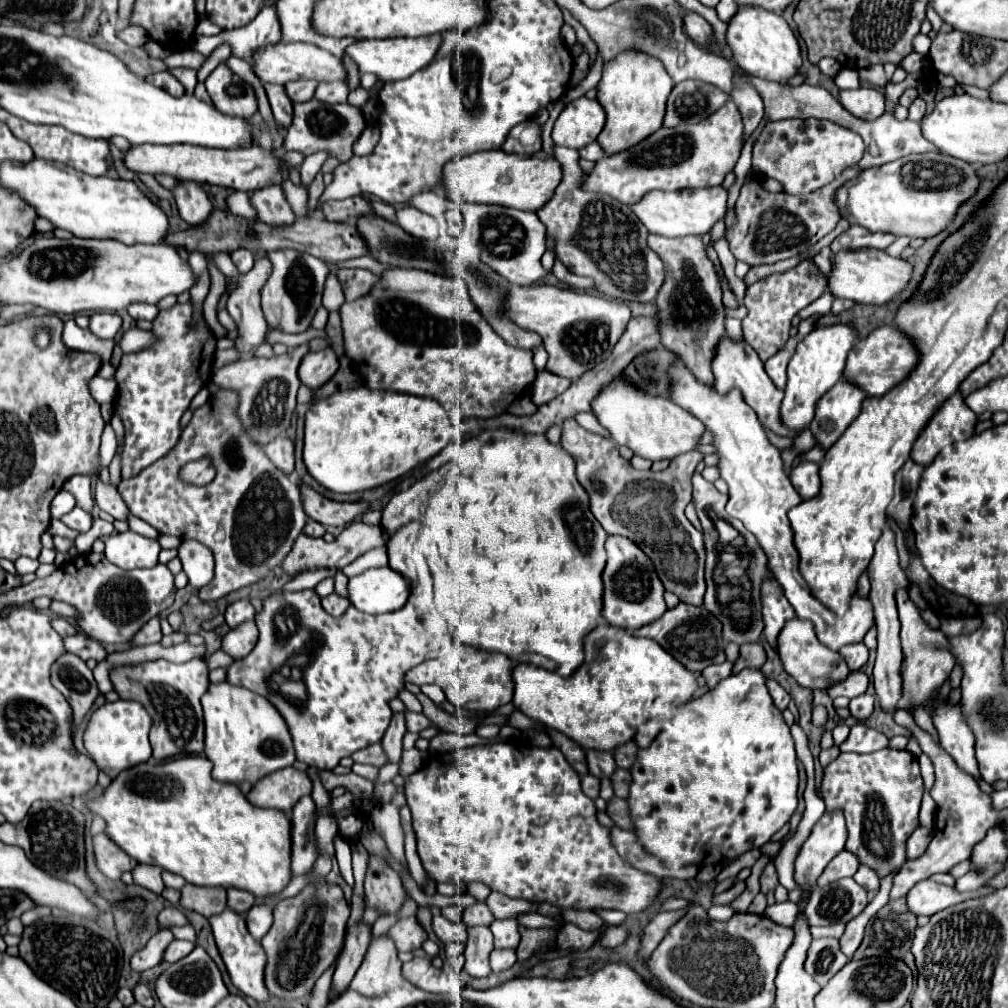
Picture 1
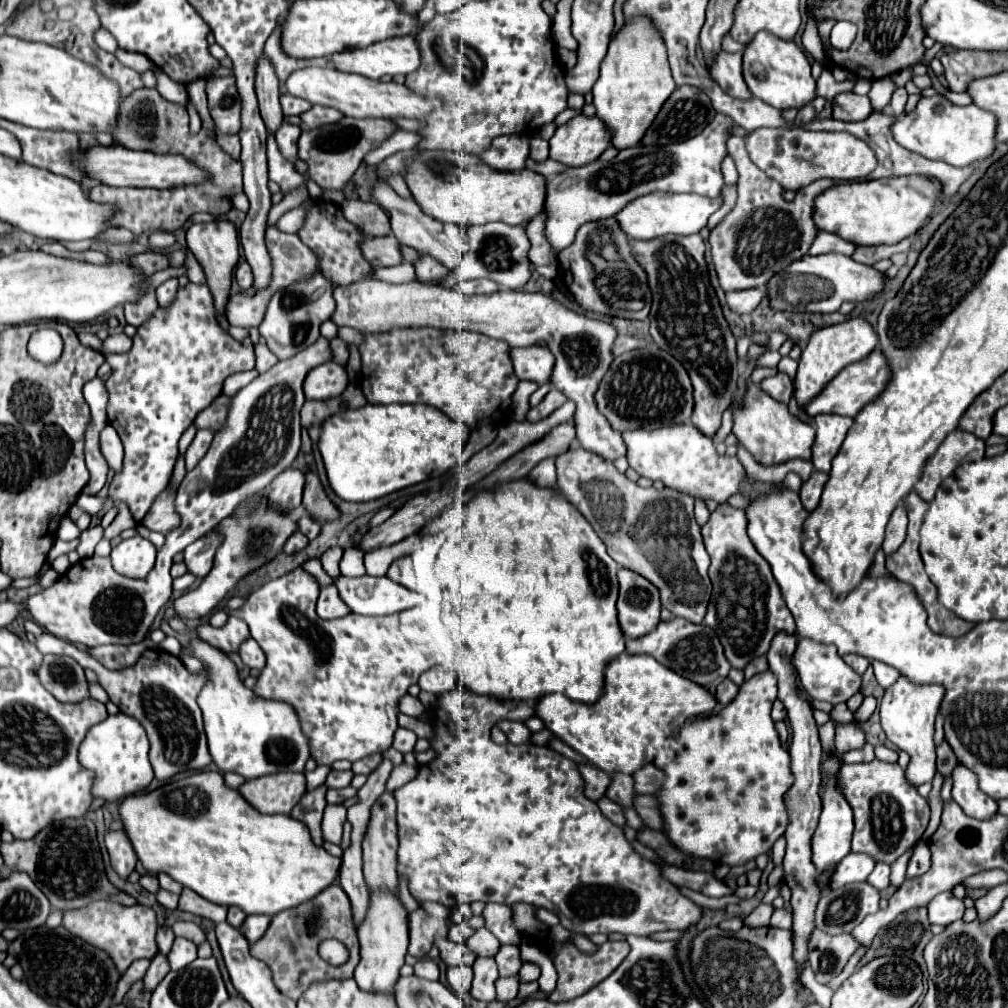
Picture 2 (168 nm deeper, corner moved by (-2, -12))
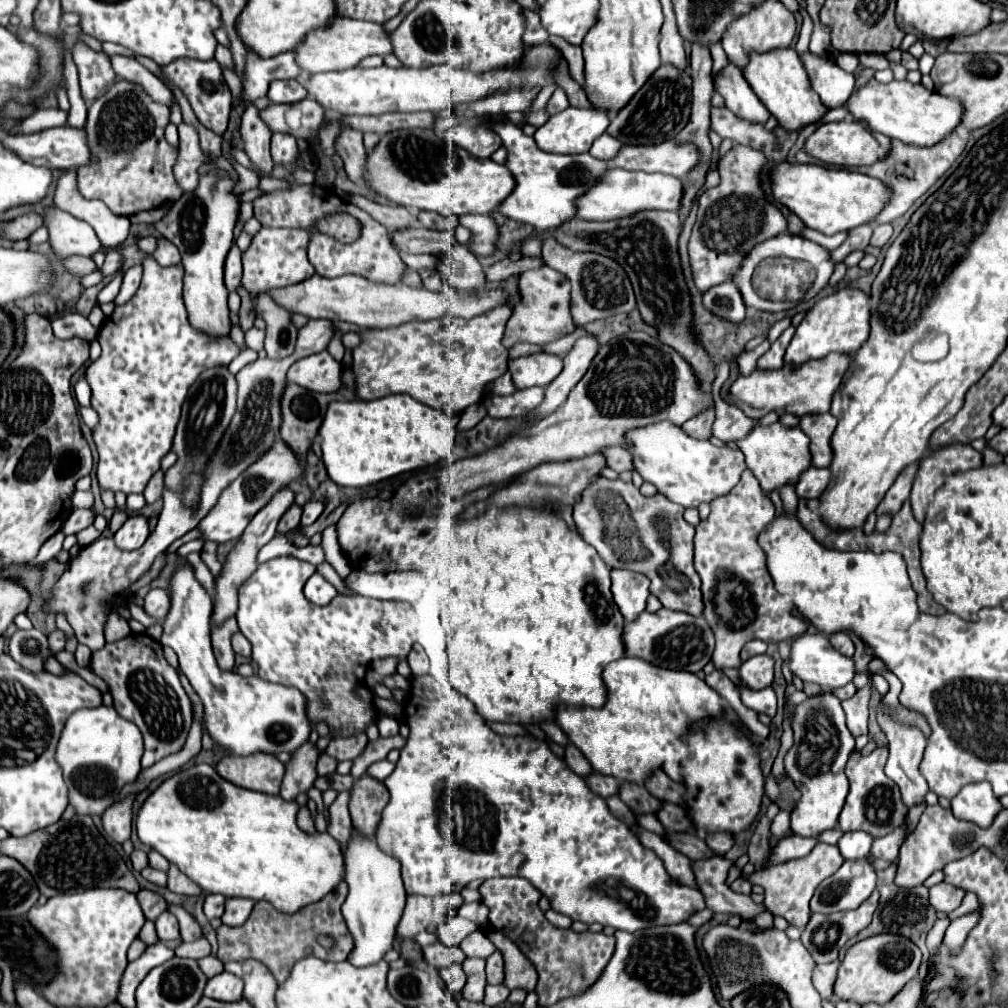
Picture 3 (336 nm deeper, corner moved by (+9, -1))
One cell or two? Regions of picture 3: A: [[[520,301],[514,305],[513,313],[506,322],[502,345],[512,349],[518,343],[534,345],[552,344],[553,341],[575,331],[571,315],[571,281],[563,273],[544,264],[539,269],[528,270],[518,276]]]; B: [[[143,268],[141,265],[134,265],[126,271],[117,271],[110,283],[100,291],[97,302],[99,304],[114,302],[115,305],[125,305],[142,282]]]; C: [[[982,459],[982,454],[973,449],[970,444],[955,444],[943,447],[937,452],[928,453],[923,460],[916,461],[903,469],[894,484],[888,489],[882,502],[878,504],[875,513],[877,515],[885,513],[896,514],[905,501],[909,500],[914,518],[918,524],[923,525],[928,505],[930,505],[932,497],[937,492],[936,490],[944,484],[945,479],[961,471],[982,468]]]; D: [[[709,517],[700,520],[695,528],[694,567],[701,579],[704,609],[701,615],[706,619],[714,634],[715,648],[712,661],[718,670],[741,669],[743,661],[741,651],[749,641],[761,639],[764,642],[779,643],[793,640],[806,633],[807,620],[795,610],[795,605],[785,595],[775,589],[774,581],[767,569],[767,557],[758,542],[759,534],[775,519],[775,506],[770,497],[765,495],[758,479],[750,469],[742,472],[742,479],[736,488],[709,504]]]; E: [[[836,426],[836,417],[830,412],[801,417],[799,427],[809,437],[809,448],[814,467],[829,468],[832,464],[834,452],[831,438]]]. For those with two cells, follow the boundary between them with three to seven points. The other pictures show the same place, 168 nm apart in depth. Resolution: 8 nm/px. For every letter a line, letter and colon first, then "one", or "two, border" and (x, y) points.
A: one
B: two, border (124, 271), (119, 290), (113, 301)
C: two, border (920, 461), (918, 469), (914, 474), (908, 496), (909, 499)
D: one
E: one

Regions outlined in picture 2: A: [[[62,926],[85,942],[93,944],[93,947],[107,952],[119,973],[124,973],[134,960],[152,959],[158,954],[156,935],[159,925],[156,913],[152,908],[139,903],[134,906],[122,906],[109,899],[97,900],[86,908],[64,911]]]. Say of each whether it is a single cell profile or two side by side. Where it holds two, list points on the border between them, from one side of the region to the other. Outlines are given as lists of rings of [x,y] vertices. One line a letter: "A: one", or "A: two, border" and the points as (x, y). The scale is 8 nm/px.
A: one

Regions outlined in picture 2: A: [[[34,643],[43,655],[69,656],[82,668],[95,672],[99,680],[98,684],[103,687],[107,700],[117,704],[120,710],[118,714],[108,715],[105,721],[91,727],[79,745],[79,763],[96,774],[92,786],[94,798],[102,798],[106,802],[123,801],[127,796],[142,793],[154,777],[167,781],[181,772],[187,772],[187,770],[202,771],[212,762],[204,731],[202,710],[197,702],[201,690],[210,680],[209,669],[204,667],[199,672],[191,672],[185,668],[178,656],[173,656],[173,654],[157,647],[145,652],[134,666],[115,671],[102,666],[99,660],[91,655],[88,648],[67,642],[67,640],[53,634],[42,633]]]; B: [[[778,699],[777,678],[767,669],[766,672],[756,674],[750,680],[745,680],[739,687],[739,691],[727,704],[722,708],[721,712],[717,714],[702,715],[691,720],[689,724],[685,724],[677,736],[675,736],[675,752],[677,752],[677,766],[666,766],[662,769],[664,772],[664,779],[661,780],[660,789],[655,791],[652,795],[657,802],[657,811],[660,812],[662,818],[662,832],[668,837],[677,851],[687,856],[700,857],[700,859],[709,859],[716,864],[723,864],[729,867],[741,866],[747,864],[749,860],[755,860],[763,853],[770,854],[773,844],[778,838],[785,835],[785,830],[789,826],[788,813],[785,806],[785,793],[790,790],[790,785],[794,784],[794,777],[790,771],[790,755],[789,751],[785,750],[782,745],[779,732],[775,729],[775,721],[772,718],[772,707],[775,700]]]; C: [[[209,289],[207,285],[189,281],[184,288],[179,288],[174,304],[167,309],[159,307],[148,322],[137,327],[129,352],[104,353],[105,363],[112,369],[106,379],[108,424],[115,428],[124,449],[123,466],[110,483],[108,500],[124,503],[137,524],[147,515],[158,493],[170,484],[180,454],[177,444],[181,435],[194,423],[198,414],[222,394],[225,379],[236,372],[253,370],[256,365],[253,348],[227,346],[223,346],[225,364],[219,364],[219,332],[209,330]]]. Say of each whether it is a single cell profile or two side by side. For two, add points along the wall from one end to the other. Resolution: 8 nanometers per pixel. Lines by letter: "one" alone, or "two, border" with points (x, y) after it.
A: two, border (120, 712), (131, 715), (143, 728), (149, 743), (148, 758), (154, 776)
B: one
C: one

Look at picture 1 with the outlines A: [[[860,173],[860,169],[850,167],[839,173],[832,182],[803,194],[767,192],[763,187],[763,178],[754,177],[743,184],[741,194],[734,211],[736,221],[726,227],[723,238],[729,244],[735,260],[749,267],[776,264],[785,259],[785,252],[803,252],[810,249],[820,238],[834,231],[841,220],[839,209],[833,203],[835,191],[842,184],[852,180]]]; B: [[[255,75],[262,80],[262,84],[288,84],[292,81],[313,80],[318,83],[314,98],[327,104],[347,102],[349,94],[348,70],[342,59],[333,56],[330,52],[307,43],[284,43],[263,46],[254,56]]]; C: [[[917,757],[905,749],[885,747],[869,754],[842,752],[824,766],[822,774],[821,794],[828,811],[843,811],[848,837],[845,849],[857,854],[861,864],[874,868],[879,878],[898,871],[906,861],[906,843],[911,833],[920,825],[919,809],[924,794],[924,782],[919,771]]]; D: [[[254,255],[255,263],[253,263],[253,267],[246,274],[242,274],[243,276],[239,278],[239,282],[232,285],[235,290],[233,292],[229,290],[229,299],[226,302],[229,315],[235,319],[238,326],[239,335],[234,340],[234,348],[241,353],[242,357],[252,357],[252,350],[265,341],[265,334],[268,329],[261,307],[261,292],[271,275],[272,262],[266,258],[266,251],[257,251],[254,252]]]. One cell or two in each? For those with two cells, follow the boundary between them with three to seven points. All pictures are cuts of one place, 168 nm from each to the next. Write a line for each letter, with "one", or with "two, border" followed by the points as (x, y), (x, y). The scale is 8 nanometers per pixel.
A: one
B: two, border (318, 83), (337, 80), (347, 83)
C: one
D: one

